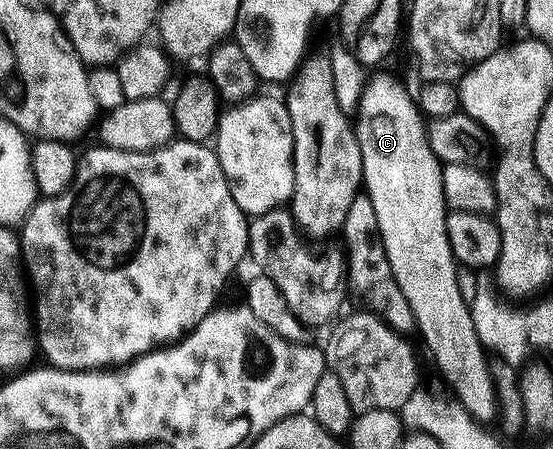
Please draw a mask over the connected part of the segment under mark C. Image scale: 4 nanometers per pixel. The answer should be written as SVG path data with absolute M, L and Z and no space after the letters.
M378 74L375 78L373 75L367 81L356 114L361 118L356 122L356 133L362 153L364 193L372 200L372 208L376 208L376 220L380 228L384 252L388 252L388 264L392 264L392 276L396 276L396 284L400 284L400 292L404 292L404 300L408 300L408 308L412 308L417 333L422 333L422 342L426 345L435 368L442 373L443 380L450 385L451 392L455 394L453 397L457 405L463 406L467 415L479 424L490 422L493 418L495 421L499 417L498 397L490 375L488 351L476 332L476 324L470 315L469 305L464 300L464 296L460 296L460 284L456 284L459 265L454 261L454 253L448 244L446 231L448 207L444 200L442 183L443 163L438 161L438 157L430 147L424 115L411 93L409 96L405 88L388 74Z

